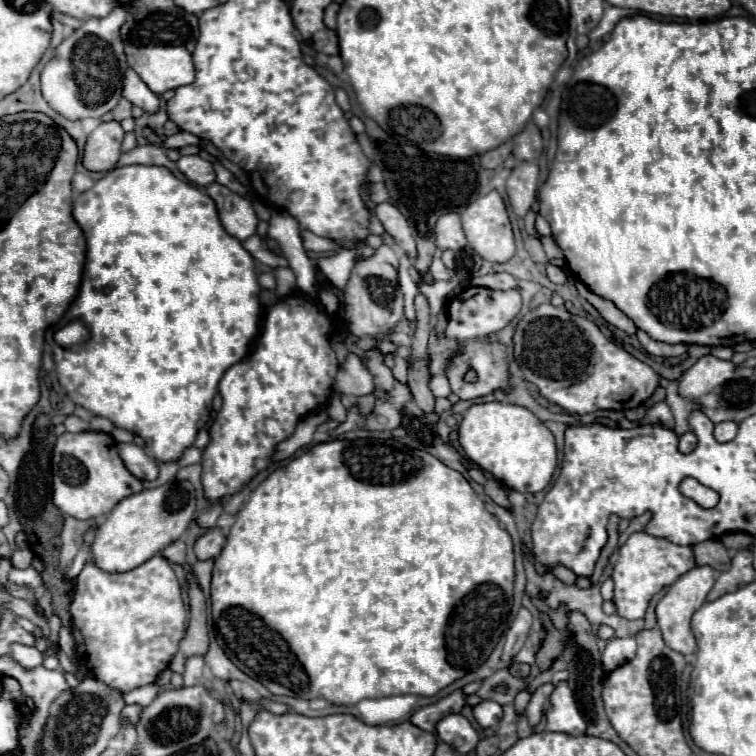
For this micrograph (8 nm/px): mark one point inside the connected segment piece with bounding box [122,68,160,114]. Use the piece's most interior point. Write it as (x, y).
(135, 90)

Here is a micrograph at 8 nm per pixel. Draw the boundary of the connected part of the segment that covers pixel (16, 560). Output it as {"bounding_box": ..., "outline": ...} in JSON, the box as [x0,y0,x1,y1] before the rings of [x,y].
{"bounding_box":[12,548,34,568],"outline":[[[18,548],[18,550],[14,550],[14,554],[12,554],[12,566],[16,566],[16,568],[28,568],[30,562],[32,562],[32,558],[34,558],[34,554],[32,554],[30,550]]]}

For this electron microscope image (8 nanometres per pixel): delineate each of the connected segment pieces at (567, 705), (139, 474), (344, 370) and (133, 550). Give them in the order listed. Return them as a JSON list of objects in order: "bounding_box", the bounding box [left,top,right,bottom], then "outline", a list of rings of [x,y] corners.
[{"bounding_box":[546,682,586,736],"outline":[[[560,682],[550,696],[550,708],[546,710],[546,730],[564,732],[572,736],[582,736],[586,732],[586,722],[576,706],[576,701],[568,684]]]},{"bounding_box":[118,444,158,480],"outline":[[[118,444],[118,452],[122,456],[122,462],[140,480],[156,480],[158,478],[158,464],[154,458],[150,458],[140,446],[136,444]]]},{"bounding_box":[334,352,374,396],"outline":[[[348,352],[348,358],[340,364],[336,372],[334,390],[338,394],[352,394],[352,396],[364,396],[374,392],[372,374],[364,368],[358,354]]]},{"bounding_box":[90,482,196,572],"outline":[[[172,482],[158,488],[142,490],[118,502],[108,514],[106,522],[96,528],[90,554],[94,564],[104,572],[128,572],[158,552],[168,544],[178,540],[178,536],[188,528],[196,512],[196,494],[190,482]]]}]

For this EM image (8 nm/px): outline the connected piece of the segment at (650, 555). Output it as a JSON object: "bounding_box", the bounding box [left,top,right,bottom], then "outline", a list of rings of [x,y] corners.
{"bounding_box":[612,532,696,620],"outline":[[[634,532],[618,550],[618,560],[612,572],[614,604],[618,608],[618,614],[626,620],[644,618],[652,596],[656,596],[664,586],[670,586],[678,576],[686,574],[694,566],[696,562],[690,546],[678,546],[666,538],[658,538],[646,532]]]}

